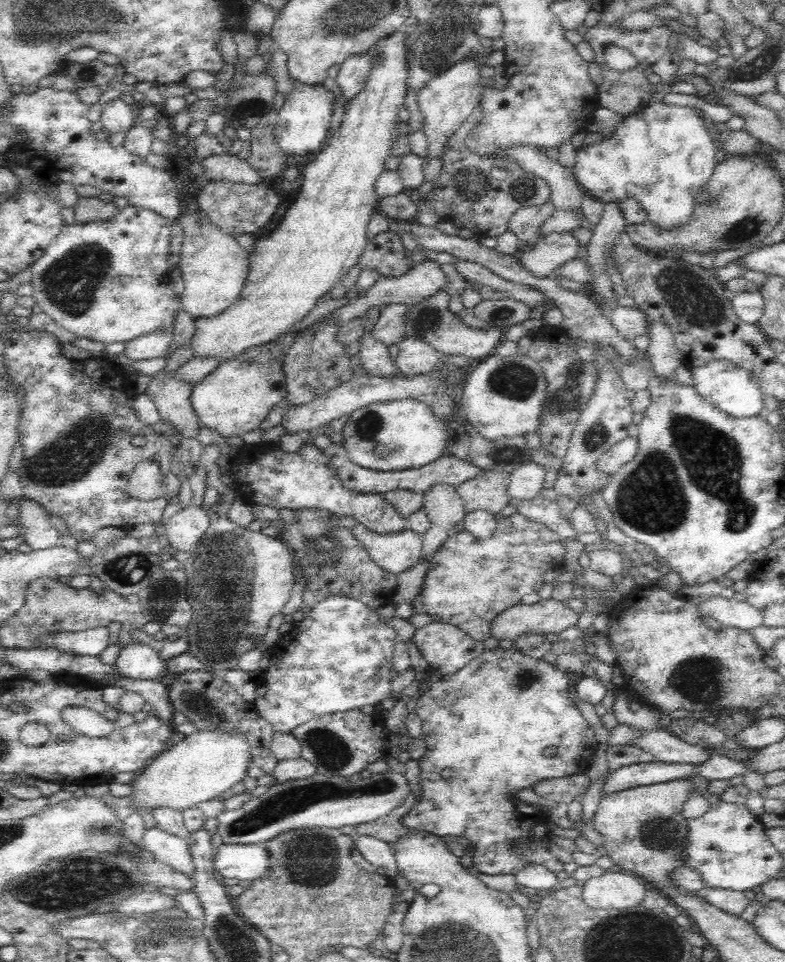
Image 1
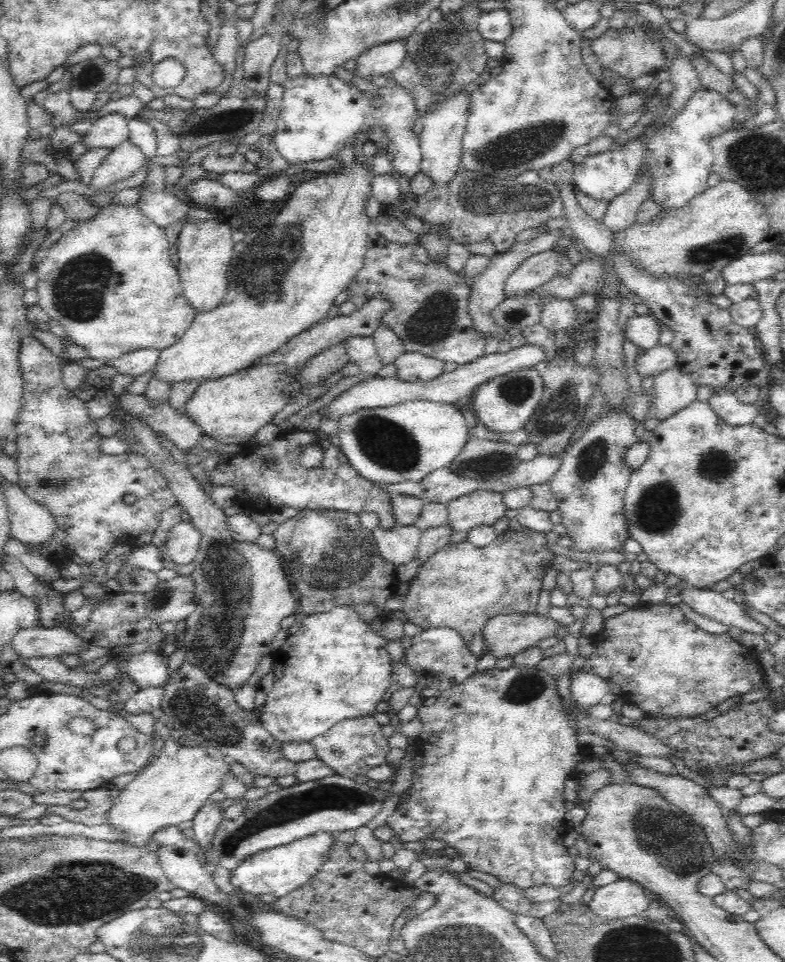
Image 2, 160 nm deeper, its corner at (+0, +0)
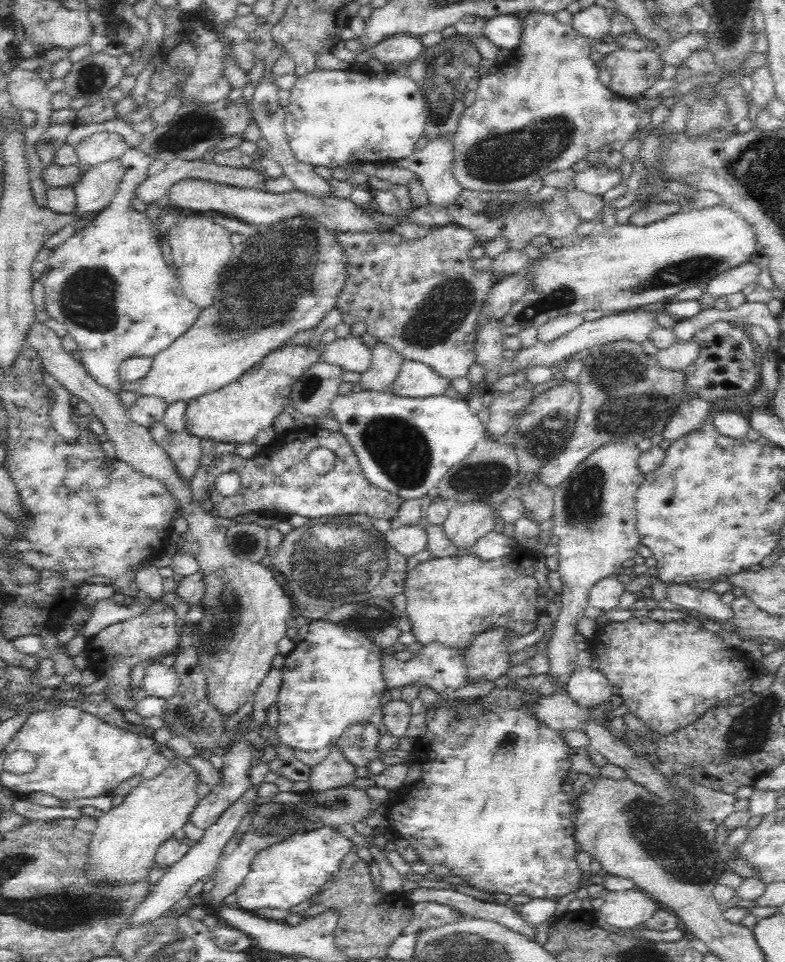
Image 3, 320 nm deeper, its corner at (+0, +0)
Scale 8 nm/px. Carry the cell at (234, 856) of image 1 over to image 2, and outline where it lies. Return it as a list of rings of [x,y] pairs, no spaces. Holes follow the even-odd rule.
[[[316,832],[312,836],[305,836],[288,844],[255,852],[244,857],[234,870],[229,870],[230,884],[238,888],[239,896],[245,893],[256,896],[272,894],[276,897],[287,895],[306,884],[322,868],[333,840],[334,834],[330,832]]]

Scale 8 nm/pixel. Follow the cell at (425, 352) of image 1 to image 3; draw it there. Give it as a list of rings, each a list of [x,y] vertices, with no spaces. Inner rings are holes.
[[[403,359],[392,390],[396,396],[427,398],[445,394],[450,380],[422,361]]]

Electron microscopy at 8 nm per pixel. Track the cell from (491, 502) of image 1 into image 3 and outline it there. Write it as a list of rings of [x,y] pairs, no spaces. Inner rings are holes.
[[[466,501],[450,508],[443,530],[456,548],[468,548],[493,532],[498,509],[490,501]]]

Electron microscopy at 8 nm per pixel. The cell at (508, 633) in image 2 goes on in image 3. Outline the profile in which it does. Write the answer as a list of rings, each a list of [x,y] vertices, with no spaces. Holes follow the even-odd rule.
[[[499,626],[494,627],[488,630],[485,630],[484,632],[478,633],[471,645],[465,649],[464,652],[464,661],[466,661],[466,670],[468,671],[468,684],[469,682],[478,682],[478,680],[484,680],[484,682],[492,681],[494,682],[496,679],[498,679],[500,676],[504,675],[508,668],[510,668],[510,646],[512,646],[512,640],[517,637],[517,635],[514,633],[514,636],[510,636],[510,627],[506,626]]]

